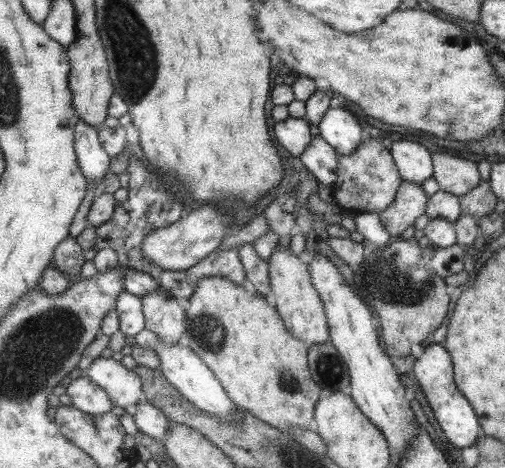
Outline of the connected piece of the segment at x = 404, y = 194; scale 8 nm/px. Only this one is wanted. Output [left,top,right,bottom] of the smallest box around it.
[378,181,427,238]

